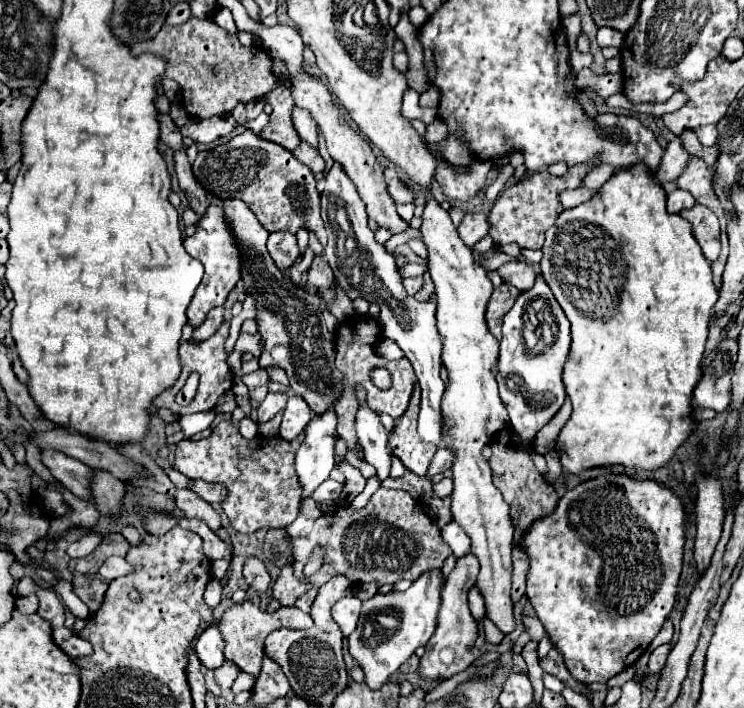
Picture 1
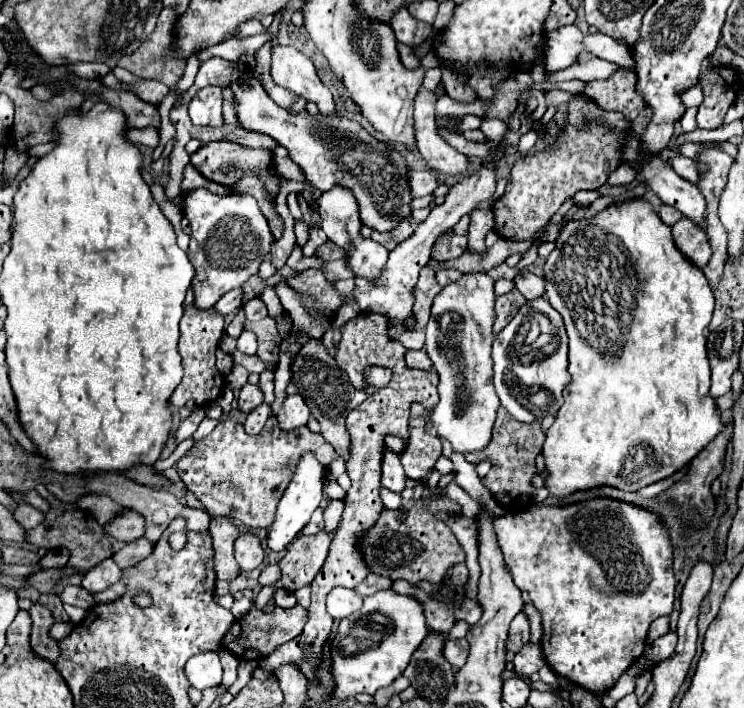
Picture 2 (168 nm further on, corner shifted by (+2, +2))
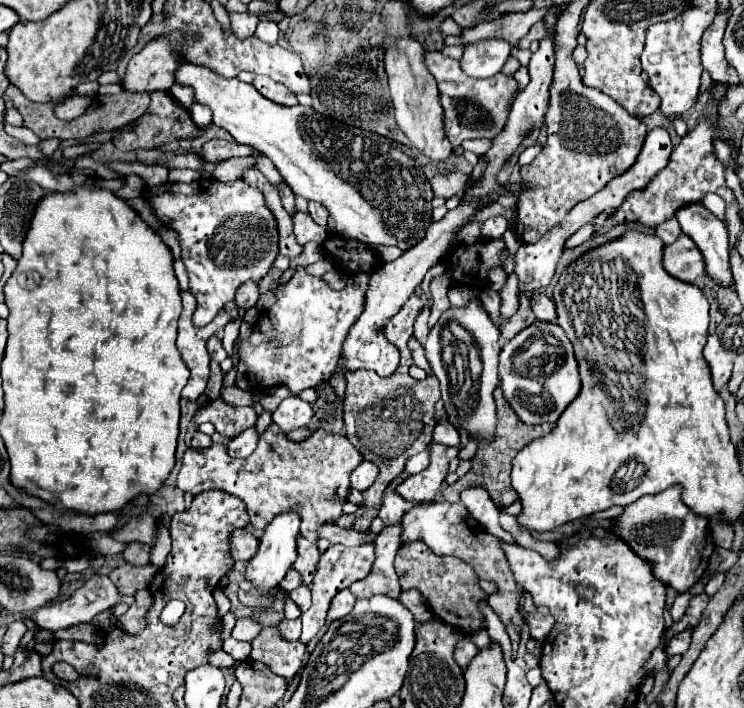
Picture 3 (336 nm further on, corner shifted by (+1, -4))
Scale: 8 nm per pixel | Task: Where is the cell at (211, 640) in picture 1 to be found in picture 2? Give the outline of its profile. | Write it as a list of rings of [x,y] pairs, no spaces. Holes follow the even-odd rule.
[[[199,653],[191,657],[185,665],[185,677],[191,687],[205,691],[209,687],[221,685],[221,663],[217,653]]]

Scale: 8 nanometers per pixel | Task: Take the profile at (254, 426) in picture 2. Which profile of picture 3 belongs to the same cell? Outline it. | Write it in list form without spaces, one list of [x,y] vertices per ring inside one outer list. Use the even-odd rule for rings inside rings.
[[[250,427],[250,429],[242,431],[240,435],[236,435],[236,437],[228,443],[228,453],[230,453],[232,457],[248,457],[248,455],[256,449],[258,439],[260,439],[260,435],[258,435],[256,427]]]

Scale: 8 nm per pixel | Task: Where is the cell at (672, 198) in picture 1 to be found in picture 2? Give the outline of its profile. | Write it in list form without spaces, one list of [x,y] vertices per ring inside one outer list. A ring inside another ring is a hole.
[[[663,205],[661,207],[661,211],[659,211],[659,217],[661,217],[661,221],[665,223],[665,225],[675,225],[683,215],[681,213],[677,213],[677,209],[673,209],[673,207],[669,207],[669,205]]]

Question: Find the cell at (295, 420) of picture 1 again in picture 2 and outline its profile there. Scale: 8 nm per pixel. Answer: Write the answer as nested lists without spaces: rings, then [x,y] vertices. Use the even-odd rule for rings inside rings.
[[[287,395],[287,399],[283,401],[279,413],[277,413],[277,421],[279,421],[279,427],[289,431],[289,429],[297,429],[297,427],[303,427],[309,419],[309,407],[305,405],[303,397],[301,395]]]

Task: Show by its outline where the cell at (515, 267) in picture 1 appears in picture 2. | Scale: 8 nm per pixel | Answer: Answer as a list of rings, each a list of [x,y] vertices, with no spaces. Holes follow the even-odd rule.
[[[533,273],[517,275],[515,277],[515,287],[521,291],[523,297],[527,297],[527,301],[533,301],[533,299],[545,295],[545,279],[541,279]]]

